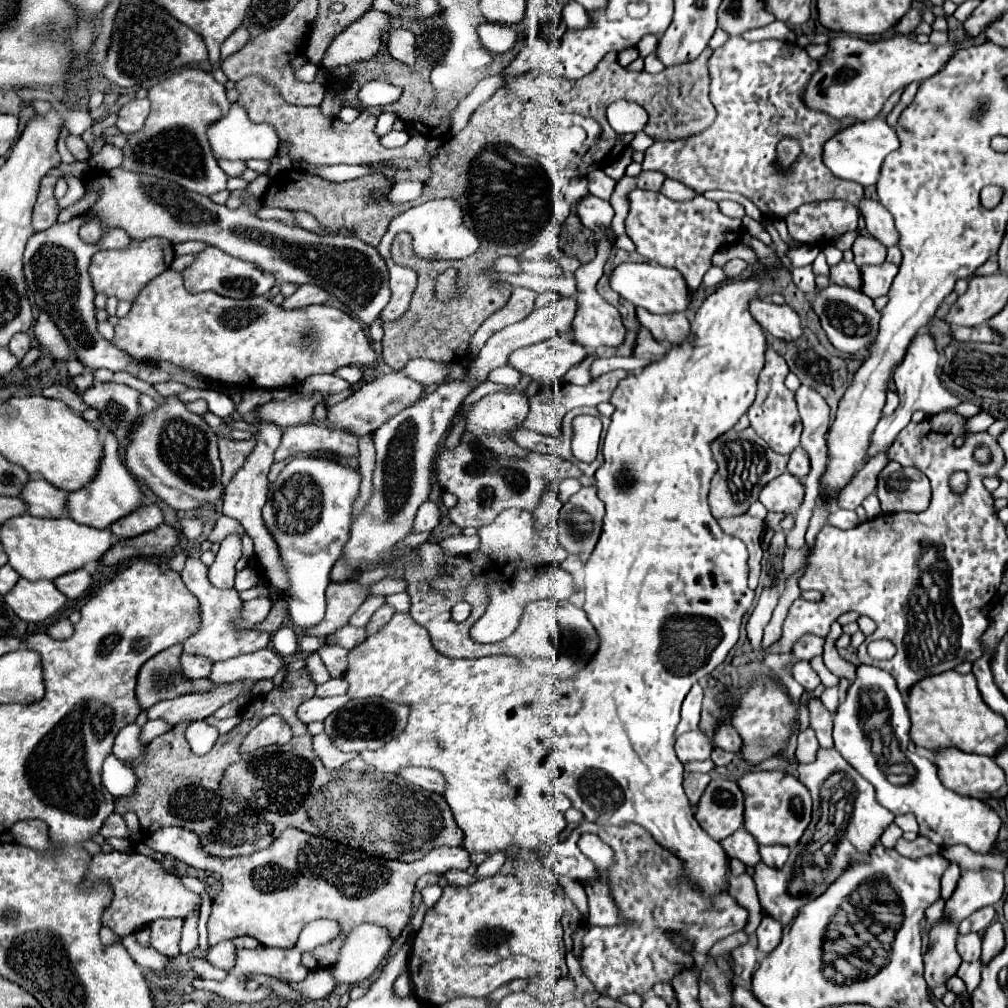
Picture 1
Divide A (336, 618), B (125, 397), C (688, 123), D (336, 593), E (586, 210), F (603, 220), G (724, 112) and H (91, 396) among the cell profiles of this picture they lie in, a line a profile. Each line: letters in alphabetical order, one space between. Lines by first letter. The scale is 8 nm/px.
A D
B H
C
E F
G

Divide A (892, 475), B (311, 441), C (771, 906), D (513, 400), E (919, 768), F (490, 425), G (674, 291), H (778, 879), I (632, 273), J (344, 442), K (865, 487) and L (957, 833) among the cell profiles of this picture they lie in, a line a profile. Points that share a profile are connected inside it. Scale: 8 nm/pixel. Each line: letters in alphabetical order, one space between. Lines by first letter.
A
B J
C H
D F
E L
G I
K

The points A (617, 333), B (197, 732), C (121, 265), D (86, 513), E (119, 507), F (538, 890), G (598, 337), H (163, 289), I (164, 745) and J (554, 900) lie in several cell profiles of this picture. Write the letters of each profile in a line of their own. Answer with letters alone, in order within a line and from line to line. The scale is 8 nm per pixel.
A G
B
C
D E
F J
H
I

